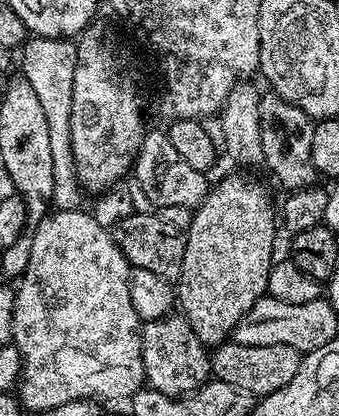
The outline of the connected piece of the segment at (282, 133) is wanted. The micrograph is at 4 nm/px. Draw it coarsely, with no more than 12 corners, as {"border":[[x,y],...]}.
{"border":[[278,93],[259,103],[263,165],[285,191],[316,186],[314,118]]}

